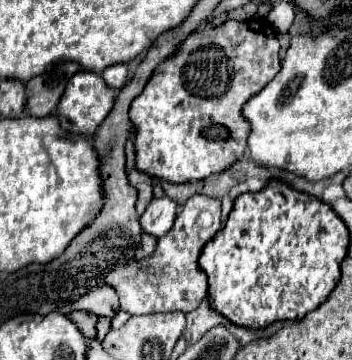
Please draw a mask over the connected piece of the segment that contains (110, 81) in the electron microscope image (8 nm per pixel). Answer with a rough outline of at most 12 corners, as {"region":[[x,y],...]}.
{"region":[[128,64],[106,68],[108,86],[122,88],[128,80]]}

